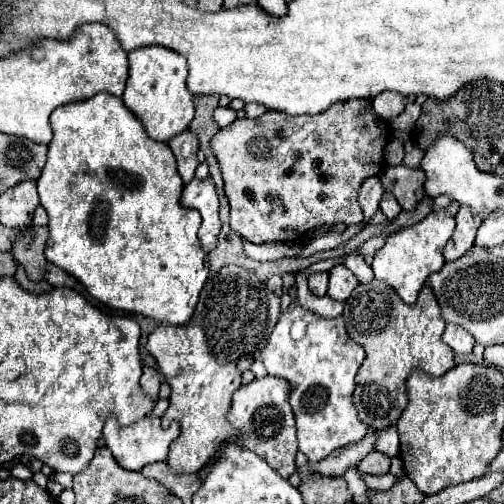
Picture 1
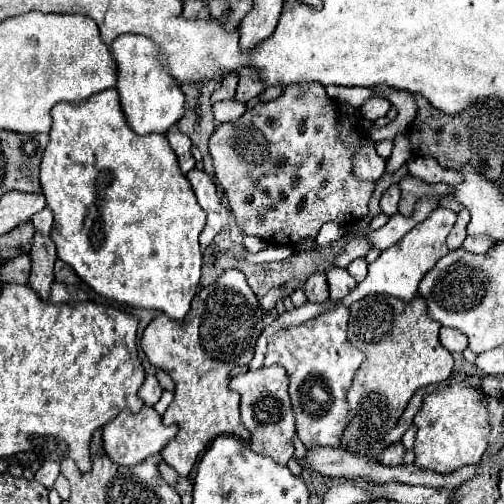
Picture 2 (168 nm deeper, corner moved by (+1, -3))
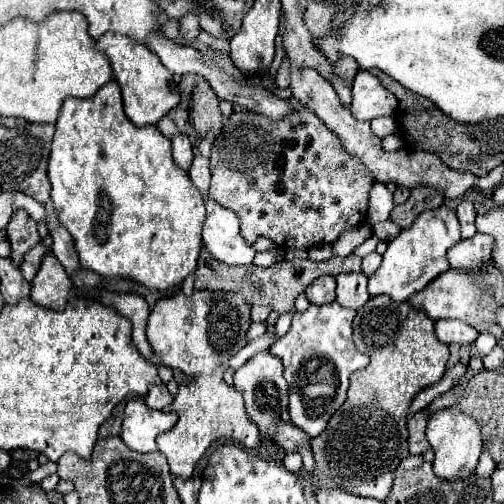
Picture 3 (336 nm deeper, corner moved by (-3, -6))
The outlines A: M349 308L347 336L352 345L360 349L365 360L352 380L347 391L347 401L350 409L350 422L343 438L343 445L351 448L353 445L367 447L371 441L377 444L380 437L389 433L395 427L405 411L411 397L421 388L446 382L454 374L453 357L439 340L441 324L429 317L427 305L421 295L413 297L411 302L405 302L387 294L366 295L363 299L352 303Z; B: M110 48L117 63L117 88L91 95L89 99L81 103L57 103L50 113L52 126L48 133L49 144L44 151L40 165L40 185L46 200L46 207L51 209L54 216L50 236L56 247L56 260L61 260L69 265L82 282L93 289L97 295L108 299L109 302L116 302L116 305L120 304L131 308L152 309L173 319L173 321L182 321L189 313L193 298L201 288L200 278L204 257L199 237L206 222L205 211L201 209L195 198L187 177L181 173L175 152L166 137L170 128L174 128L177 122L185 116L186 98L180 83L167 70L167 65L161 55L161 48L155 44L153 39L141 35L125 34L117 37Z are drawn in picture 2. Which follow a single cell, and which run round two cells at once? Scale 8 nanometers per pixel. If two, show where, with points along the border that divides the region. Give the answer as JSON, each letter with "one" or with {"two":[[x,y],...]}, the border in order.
{"A":"one","B":{"two":[[116,88],[126,122],[135,132],[142,135],[149,133],[165,134]]}}

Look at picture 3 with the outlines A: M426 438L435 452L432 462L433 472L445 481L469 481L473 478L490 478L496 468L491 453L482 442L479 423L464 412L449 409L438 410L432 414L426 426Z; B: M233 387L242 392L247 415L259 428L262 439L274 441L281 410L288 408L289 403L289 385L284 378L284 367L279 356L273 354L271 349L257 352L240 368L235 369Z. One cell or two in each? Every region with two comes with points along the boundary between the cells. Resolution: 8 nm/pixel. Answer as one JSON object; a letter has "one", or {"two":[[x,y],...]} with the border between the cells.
{"A":{"two":[[484,447],[474,469],[475,477]]},"B":"one"}

